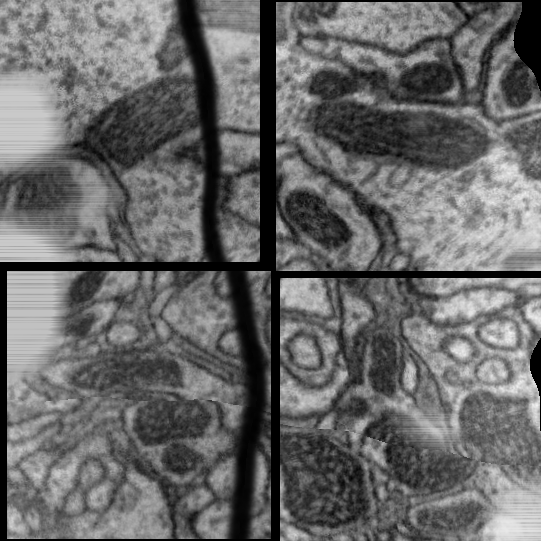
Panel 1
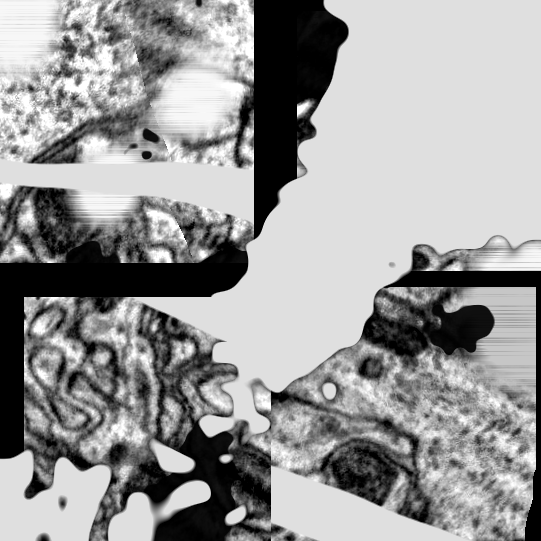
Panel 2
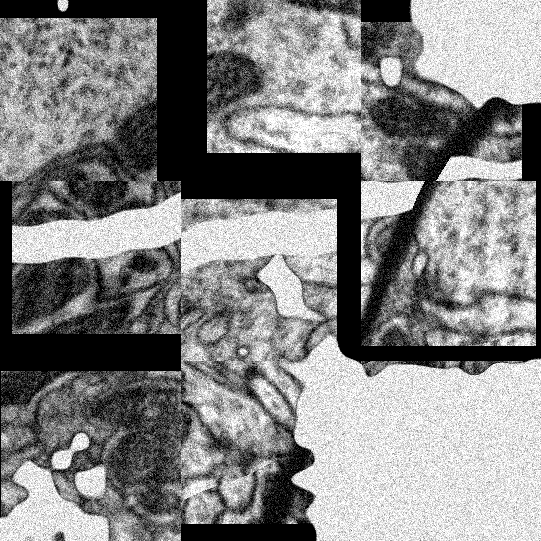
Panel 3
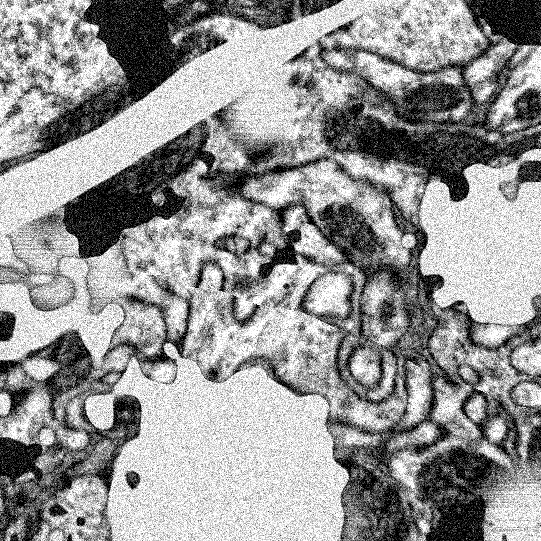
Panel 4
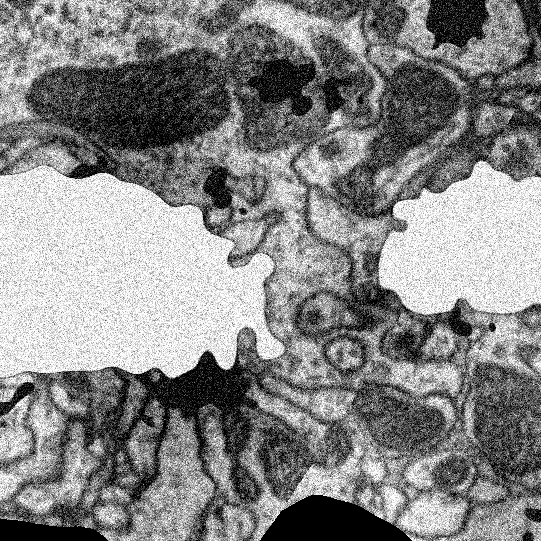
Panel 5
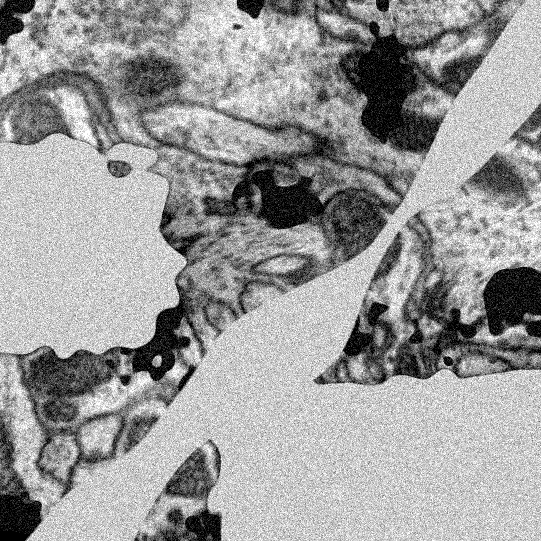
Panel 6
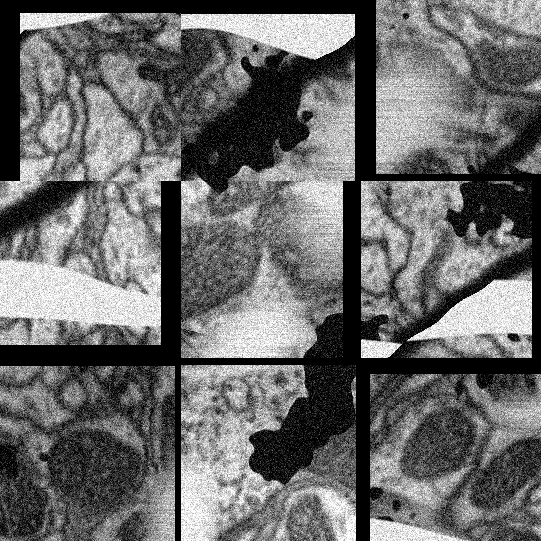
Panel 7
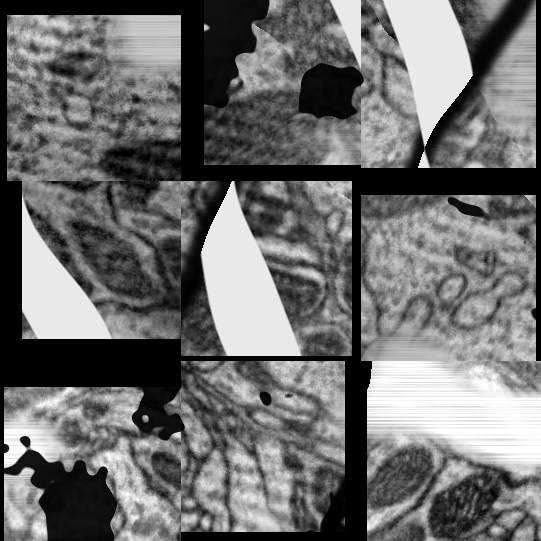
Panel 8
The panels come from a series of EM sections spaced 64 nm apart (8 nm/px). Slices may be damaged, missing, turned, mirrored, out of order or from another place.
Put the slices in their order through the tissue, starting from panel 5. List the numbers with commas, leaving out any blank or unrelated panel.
5, 8, 7, 4, 1, 3, 6, 2

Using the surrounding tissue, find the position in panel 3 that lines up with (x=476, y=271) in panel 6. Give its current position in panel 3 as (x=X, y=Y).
(x=455, y=240)

